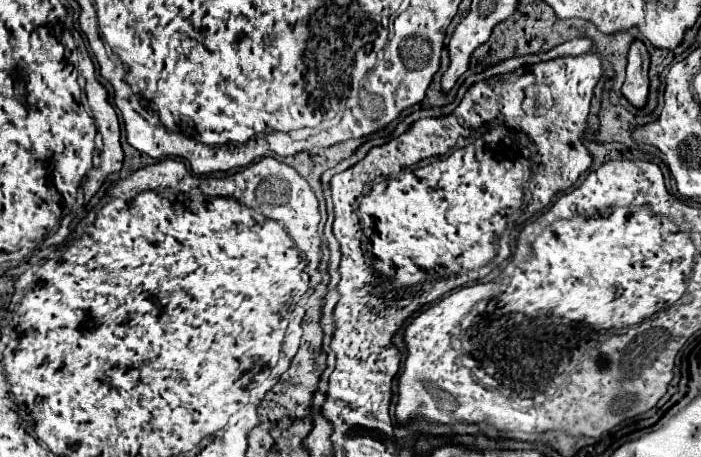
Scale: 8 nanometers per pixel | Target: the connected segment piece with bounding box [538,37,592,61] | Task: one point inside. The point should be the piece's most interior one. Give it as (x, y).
(572, 48)

